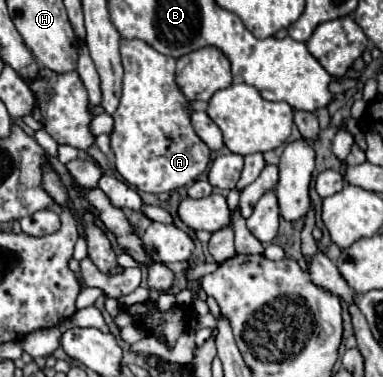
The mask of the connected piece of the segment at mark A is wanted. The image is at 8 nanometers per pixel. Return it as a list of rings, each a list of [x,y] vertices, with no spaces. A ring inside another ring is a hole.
[[[137,39],[121,41],[121,57],[125,67],[123,95],[117,111],[113,113],[115,129],[111,133],[111,149],[115,153],[117,171],[129,185],[135,185],[137,189],[147,193],[175,191],[183,185],[193,183],[203,171],[207,171],[211,161],[211,149],[197,137],[189,123],[189,101],[175,83],[175,59],[153,51],[153,47]]]

